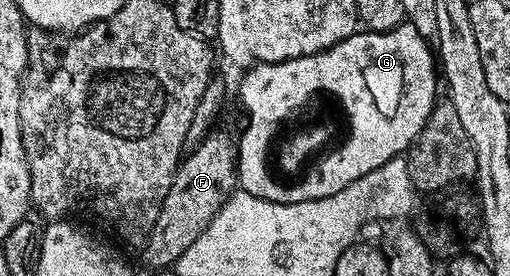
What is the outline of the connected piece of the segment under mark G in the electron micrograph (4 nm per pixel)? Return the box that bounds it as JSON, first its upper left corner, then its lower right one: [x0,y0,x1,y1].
[237,23,439,205]

